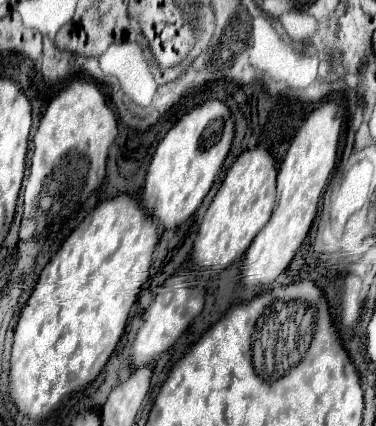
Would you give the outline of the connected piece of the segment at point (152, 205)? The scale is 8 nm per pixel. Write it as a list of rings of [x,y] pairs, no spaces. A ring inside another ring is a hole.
[[[210,100],[196,106],[166,132],[152,156],[142,192],[146,210],[152,212],[162,228],[178,228],[196,212],[196,208],[212,188],[218,170],[222,168],[232,138],[234,120],[228,106],[220,100]]]

